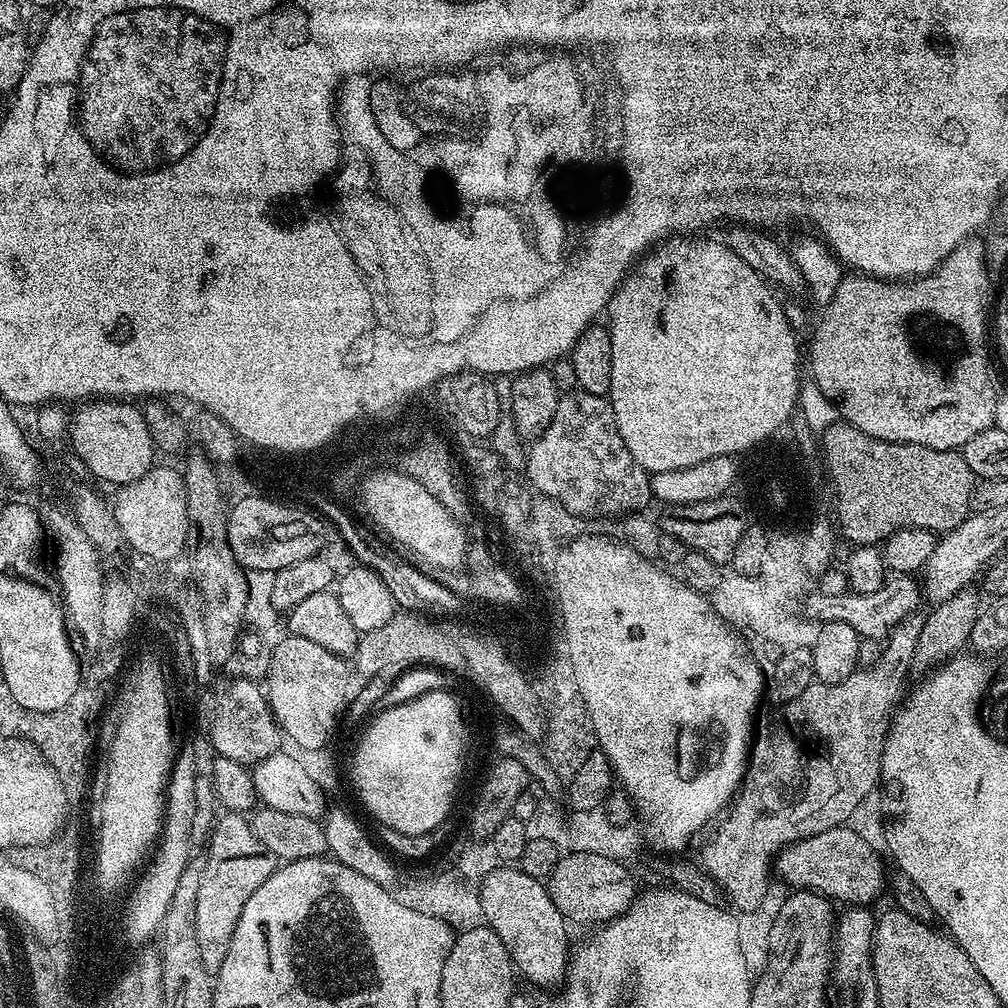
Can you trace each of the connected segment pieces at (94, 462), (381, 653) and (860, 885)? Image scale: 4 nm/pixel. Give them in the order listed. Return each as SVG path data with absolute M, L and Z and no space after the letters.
M100 398L95 402L84 402L80 408L70 416L70 445L74 451L75 459L85 464L85 470L89 477L97 476L108 484L123 486L130 482L138 482L138 478L144 477L157 463L158 449L152 442L152 435L146 426L146 418L139 407L132 402L121 402L116 398Z
M400 610L390 618L390 622L386 622L386 626L378 626L378 630L363 633L356 642L354 668L365 676L365 680L360 693L351 697L351 707L371 713L372 703L387 690L388 684L394 683L396 676L402 675L407 668L416 668L419 664L429 664L432 668L460 668L461 645L456 645L436 624L439 623L433 622L427 615Z
M852 826L822 830L822 834L789 844L776 857L774 872L789 884L789 889L817 892L833 901L841 900L844 906L872 906L886 892L884 864L875 846Z

